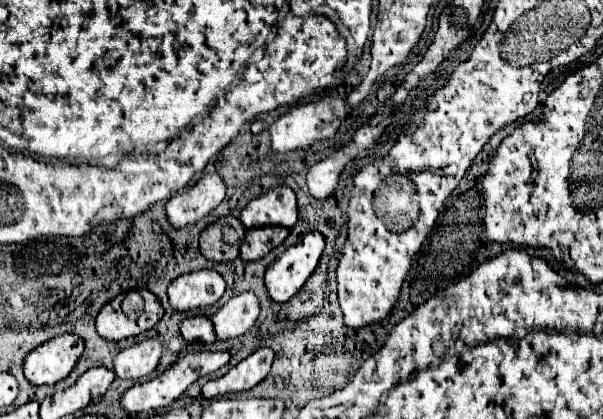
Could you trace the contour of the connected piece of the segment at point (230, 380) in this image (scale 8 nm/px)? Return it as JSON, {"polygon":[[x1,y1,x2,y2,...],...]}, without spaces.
{"polygon":[[259,348,245,360,241,360,237,366,233,366,223,378,209,380,203,386,203,396,205,398,217,398,229,392,241,392,241,390,251,390,257,386,271,370,275,352,271,348]]}

